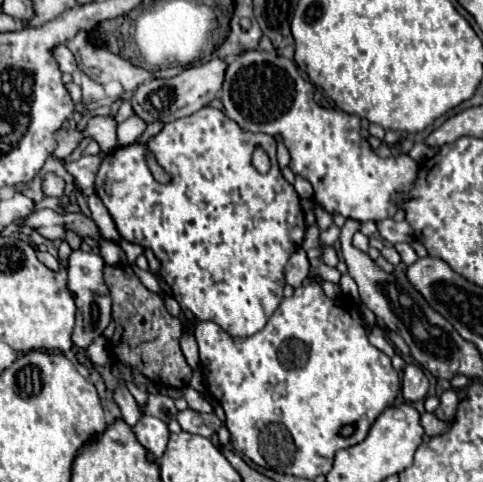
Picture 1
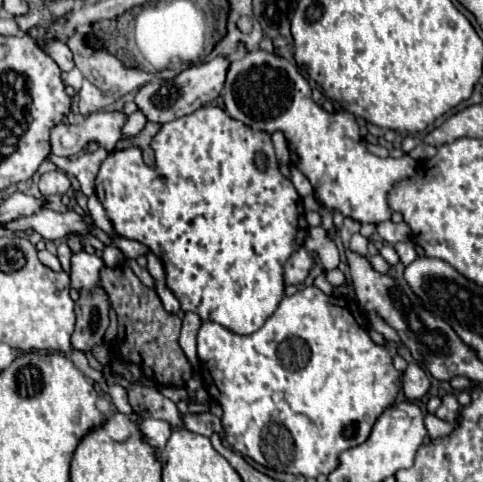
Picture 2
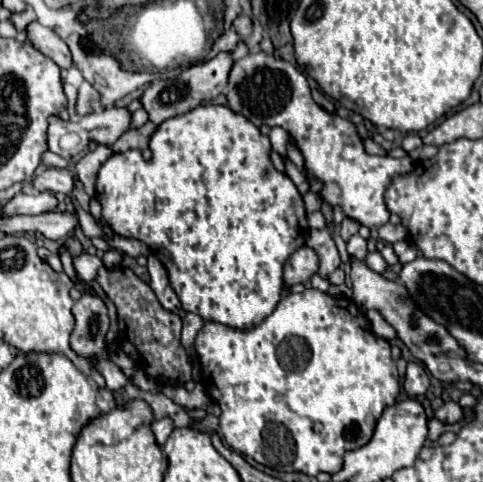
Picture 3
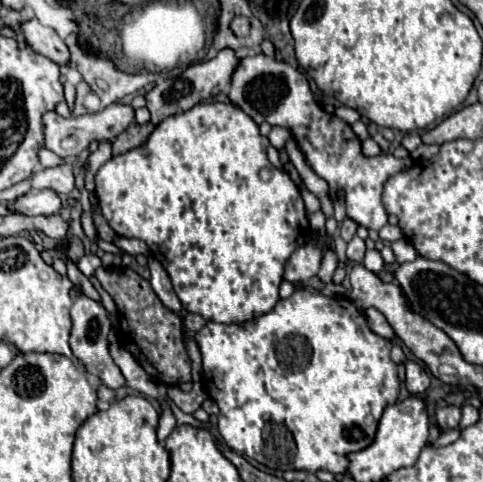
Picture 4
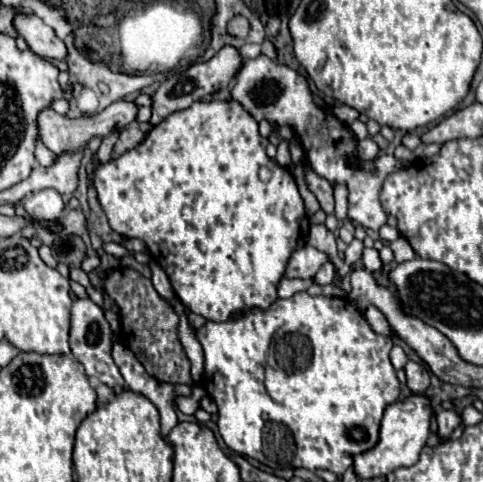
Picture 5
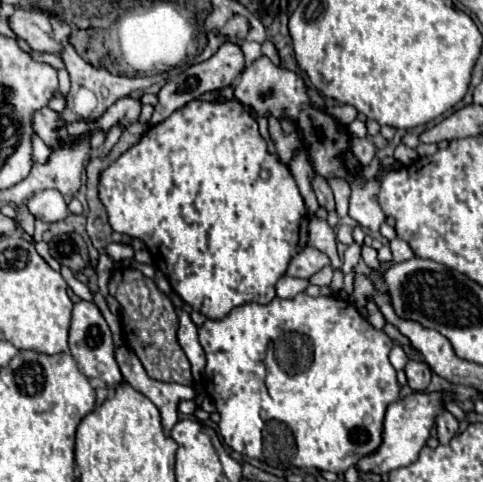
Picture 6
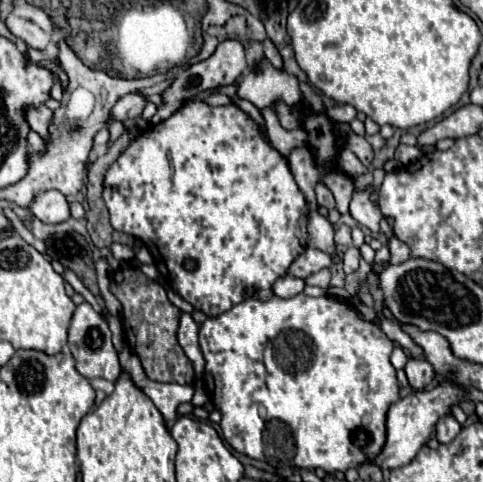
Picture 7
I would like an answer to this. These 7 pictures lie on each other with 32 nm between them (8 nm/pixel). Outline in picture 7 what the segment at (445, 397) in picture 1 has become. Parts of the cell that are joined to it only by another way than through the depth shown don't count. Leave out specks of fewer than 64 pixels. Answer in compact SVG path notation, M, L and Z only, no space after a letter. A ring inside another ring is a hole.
M452 416L440 418L438 424L436 424L436 438L438 438L438 442L442 442L442 444L452 442L458 436L460 428L462 426L456 422L456 418L452 418Z

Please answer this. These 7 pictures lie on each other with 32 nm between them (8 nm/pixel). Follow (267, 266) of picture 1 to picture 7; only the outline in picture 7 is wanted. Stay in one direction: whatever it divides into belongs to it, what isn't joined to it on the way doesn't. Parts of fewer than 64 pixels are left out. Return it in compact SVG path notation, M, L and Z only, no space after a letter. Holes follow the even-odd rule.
M194 100L190 104L184 104L180 110L176 110L168 120L162 120L160 124L152 124L148 128L144 128L134 140L132 144L118 156L118 160L108 168L106 178L104 178L104 202L110 210L110 222L114 226L114 230L118 232L126 232L134 238L140 238L146 248L150 250L150 254L154 256L156 268L158 272L168 280L168 284L186 300L190 302L196 310L206 312L208 316L218 316L226 310L230 310L232 306L236 306L238 302L242 302L246 298L246 288L254 286L258 290L258 298L260 300L268 300L272 298L272 284L274 280L278 280L280 276L284 276L292 264L292 260L296 260L296 256L300 256L306 250L306 224L308 224L308 206L304 200L304 194L300 192L290 168L288 168L288 160L276 152L276 148L272 148L268 142L264 142L258 134L258 126L252 118L248 118L248 114L244 114L238 106L218 106L212 108L200 100ZM116 186L116 192L112 192L110 188ZM186 258L194 258L196 260L196 270L188 272L184 270L182 262Z

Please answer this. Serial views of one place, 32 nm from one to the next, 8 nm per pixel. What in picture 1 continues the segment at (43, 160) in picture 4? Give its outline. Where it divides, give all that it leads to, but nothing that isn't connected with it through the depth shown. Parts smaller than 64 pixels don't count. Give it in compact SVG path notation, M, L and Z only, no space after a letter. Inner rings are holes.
M98 152L94 156L84 154L82 158L78 158L74 162L66 162L66 160L60 160L60 162L76 178L84 196L90 196L90 194L94 194L94 176L96 176L98 166L100 166L102 160L104 160L104 152Z

